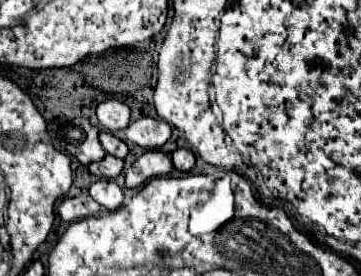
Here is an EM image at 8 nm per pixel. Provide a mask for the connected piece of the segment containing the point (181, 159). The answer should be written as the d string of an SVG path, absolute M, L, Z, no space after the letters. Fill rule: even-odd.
M180 148L180 150L174 150L174 152L172 152L172 162L174 162L174 168L176 168L176 170L188 172L188 170L194 166L196 156L194 156L190 150Z

